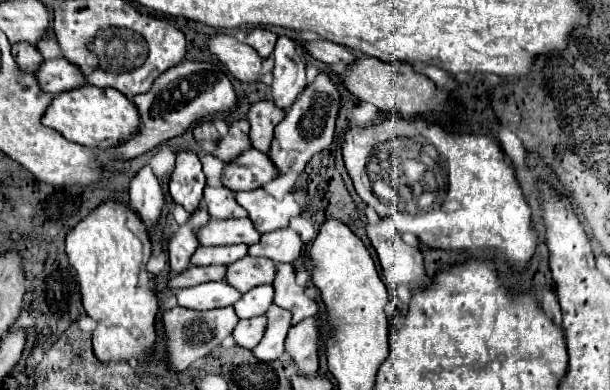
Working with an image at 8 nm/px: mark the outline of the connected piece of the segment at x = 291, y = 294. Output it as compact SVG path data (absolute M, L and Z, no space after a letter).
M276 264L276 276L272 286L274 286L274 304L292 312L292 326L302 322L304 318L316 316L318 306L304 294L304 288L296 284L292 264Z

